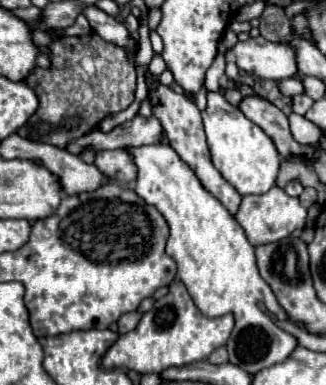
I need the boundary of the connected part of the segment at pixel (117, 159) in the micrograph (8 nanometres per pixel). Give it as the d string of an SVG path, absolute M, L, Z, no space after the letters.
M118 149L118 151L98 151L94 165L106 173L112 181L122 183L126 187L132 187L136 181L136 165L128 151Z

